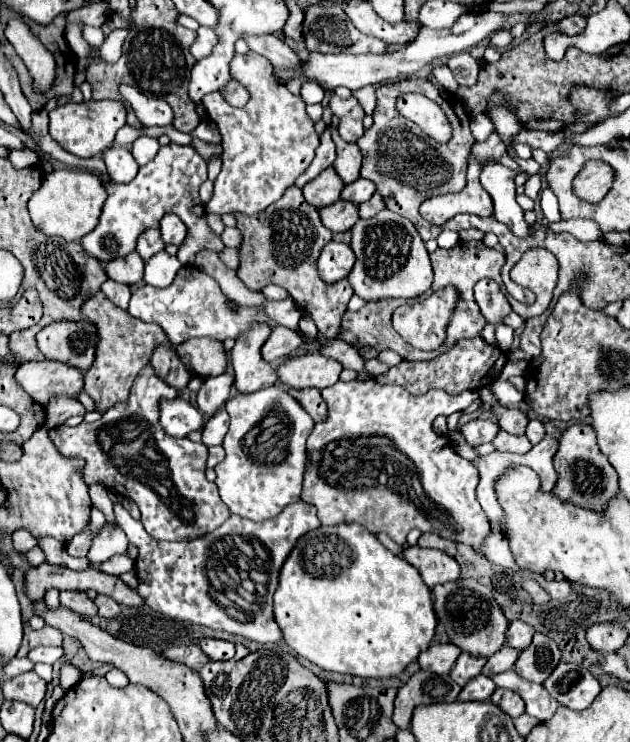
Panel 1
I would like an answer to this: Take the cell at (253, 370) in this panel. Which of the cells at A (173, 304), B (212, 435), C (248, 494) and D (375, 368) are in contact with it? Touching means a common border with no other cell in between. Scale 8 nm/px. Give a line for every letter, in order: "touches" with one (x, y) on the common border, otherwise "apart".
A: touches (253, 327)
B: apart
C: touches (258, 390)
D: apart

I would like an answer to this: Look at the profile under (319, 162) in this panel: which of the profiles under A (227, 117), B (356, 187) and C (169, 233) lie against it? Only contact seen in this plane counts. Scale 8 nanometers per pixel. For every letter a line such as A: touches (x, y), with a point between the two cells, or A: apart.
A: touches (311, 160)
B: apart
C: apart

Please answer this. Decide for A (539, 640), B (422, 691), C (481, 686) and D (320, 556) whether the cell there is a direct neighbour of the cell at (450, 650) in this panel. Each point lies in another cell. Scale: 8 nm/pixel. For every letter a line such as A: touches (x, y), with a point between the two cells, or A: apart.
A: apart
B: touches (434, 672)
C: apart
D: touches (422, 651)

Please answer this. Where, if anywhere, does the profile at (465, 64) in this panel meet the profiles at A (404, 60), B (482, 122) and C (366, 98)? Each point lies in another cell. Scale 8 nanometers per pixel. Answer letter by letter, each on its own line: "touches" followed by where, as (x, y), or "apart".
A: touches (456, 53)
B: apart
C: apart

